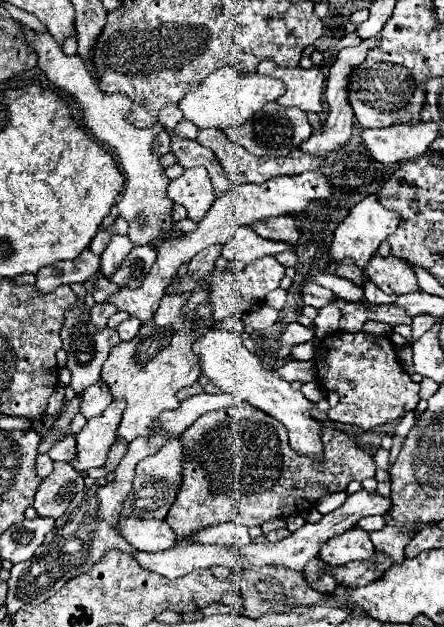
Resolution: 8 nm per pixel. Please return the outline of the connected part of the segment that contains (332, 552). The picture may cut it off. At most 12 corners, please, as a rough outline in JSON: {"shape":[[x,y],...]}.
{"shape":[[347,530],[327,540],[319,558],[329,566],[377,556],[369,534]]}

